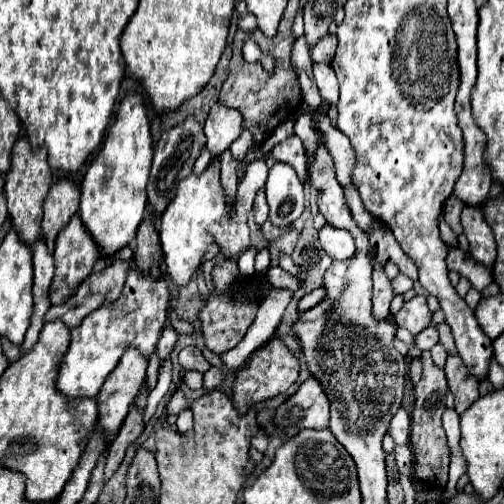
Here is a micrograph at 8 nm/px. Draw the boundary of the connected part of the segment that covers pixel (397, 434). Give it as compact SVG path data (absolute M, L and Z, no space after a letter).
M400 408L400 410L396 412L396 416L392 418L392 422L390 422L390 428L388 428L388 432L394 436L394 442L396 442L398 446L406 446L406 444L408 444L408 440L410 440L410 430L412 430L410 424L412 424L412 422L410 422L410 414L408 414L404 408Z

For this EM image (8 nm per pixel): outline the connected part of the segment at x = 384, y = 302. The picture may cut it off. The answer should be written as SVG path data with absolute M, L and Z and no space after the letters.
M374 260L374 290L372 290L372 314L376 320L388 316L390 302L394 298L392 280L384 274L384 264Z

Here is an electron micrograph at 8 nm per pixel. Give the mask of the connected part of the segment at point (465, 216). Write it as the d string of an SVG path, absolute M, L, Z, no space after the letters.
M466 206L462 210L462 226L470 242L470 256L482 262L484 266L492 266L496 258L496 244L494 244L494 234L482 216L482 210Z

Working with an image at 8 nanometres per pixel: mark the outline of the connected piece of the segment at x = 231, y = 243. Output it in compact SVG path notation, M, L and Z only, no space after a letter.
M214 158L214 162L210 162L210 166L202 174L192 172L182 180L182 186L178 186L178 194L174 196L174 202L170 202L170 206L166 208L166 214L162 214L158 228L168 274L178 288L188 284L194 270L204 262L204 256L212 246L216 246L220 254L224 254L228 260L236 260L236 256L252 246L246 220L252 210L254 196L264 186L266 176L268 168L264 160L254 160L246 168L244 176L238 180L234 204L230 204L220 184L220 158Z

